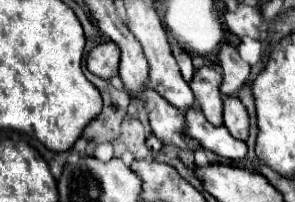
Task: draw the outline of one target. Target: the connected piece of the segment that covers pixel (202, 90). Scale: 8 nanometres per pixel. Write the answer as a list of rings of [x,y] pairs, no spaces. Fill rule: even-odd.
[[[200,68],[194,72],[194,80],[192,84],[192,92],[196,92],[196,100],[200,100],[200,108],[202,114],[206,116],[206,120],[212,126],[222,126],[224,124],[224,100],[222,100],[222,92],[220,92],[220,82],[222,82],[222,74],[214,68]]]

